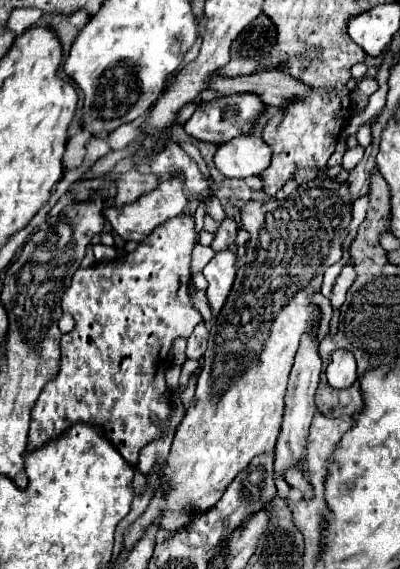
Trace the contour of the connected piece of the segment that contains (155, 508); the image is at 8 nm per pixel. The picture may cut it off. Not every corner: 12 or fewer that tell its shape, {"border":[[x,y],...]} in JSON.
{"border":[[346,182],[240,202],[246,262],[124,548],[274,450],[288,374],[344,256]]}

